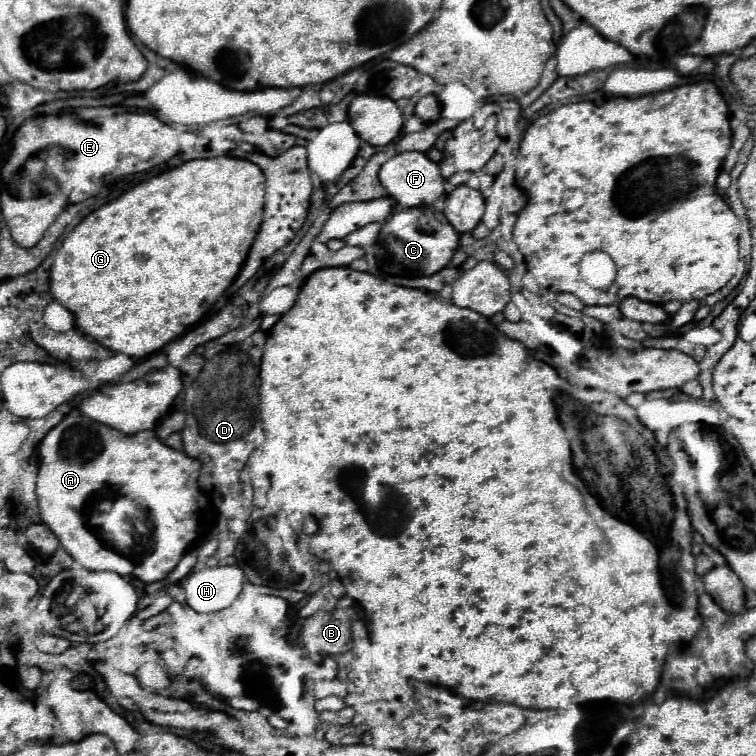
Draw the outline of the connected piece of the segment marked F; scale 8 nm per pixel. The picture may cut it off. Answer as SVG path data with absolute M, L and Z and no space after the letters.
M398 152L388 162L382 164L378 178L386 192L398 200L400 206L422 206L434 204L444 194L446 180L442 178L438 164L428 160L424 152Z

